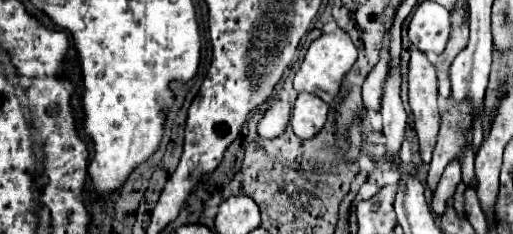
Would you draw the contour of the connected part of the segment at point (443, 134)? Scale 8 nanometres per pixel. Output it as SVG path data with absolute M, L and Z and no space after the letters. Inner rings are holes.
M448 99L446 109L442 113L442 125L440 125L440 135L438 143L434 149L434 157L430 163L430 173L426 179L426 185L430 191L438 187L438 179L442 176L444 167L454 159L462 157L462 179L466 187L472 185L474 181L474 151L464 149L464 131L470 127L470 107L468 103L454 103Z

